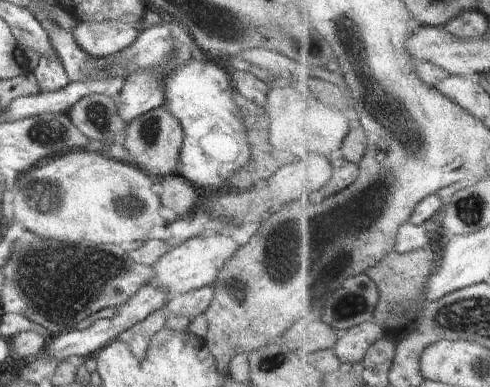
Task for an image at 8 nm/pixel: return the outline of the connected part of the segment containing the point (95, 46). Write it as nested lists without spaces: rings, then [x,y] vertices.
[[[116,19],[113,21],[83,21],[72,33],[77,45],[96,58],[114,55],[130,47],[138,35],[138,31],[130,23]]]

